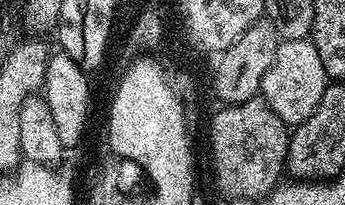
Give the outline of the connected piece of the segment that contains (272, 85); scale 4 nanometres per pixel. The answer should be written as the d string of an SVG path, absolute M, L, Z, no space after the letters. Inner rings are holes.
M302 38L292 42L280 41L277 56L263 77L261 97L269 104L277 116L288 124L298 124L306 120L321 104L329 79L325 72L325 64L321 64L321 56L317 56L314 42Z

